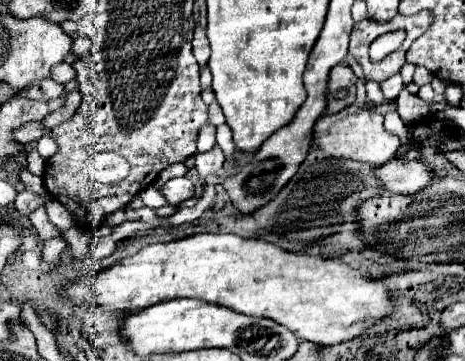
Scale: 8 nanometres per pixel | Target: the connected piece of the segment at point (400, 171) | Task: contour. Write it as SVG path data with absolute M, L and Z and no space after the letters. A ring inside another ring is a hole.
M390 160L388 164L376 168L376 176L384 184L384 196L410 196L432 184L436 178L428 164L418 160Z

